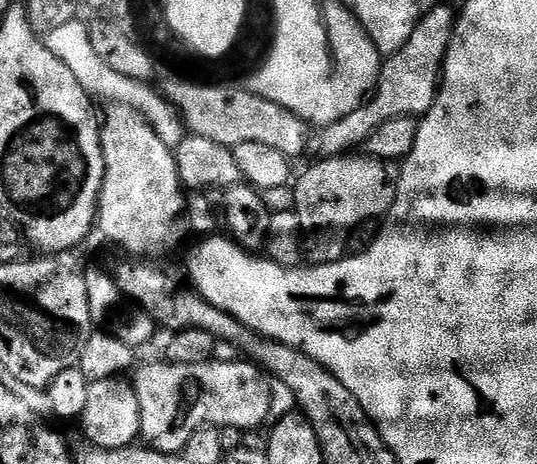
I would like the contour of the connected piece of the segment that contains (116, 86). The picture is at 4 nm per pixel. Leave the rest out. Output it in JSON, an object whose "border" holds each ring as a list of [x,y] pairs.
{"border":[[[74,21],[62,25],[59,29],[53,30],[50,35],[44,36],[43,41],[47,45],[47,49],[51,49],[51,53],[55,53],[55,57],[59,57],[59,61],[63,61],[63,65],[67,65],[67,69],[71,69],[71,73],[75,73],[75,81],[79,81],[79,85],[83,85],[83,89],[90,97],[97,101],[109,99],[105,101],[110,104],[122,103],[135,109],[153,126],[155,133],[164,143],[174,149],[180,145],[187,132],[177,112],[173,110],[172,104],[158,90],[153,88],[152,91],[148,82],[123,77],[123,73],[115,73],[115,69],[111,69],[111,65],[104,64],[99,55],[95,53],[95,48],[91,46],[89,28],[84,22],[81,24],[81,21]]]}

